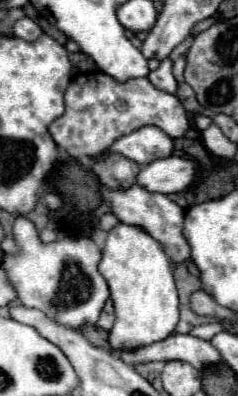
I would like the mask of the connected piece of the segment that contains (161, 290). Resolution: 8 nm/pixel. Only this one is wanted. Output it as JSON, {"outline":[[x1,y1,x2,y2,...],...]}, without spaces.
{"outline":[[123,222,111,228,103,246,99,272,109,284,115,306,117,320,111,330,111,342,115,342,115,346,119,346,119,342,123,342,123,346,149,346,173,334,179,322,179,300,171,260,149,232]]}

